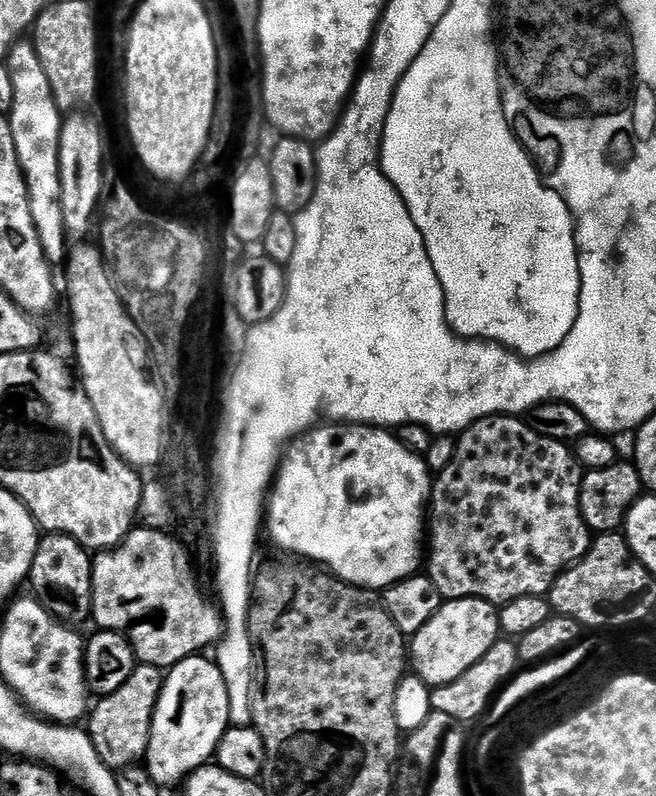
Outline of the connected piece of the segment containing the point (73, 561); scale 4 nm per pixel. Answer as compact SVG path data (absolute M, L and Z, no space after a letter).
M59 534L41 535L28 571L27 587L32 587L31 595L57 620L69 626L80 626L92 614L92 561L89 549L74 538Z

